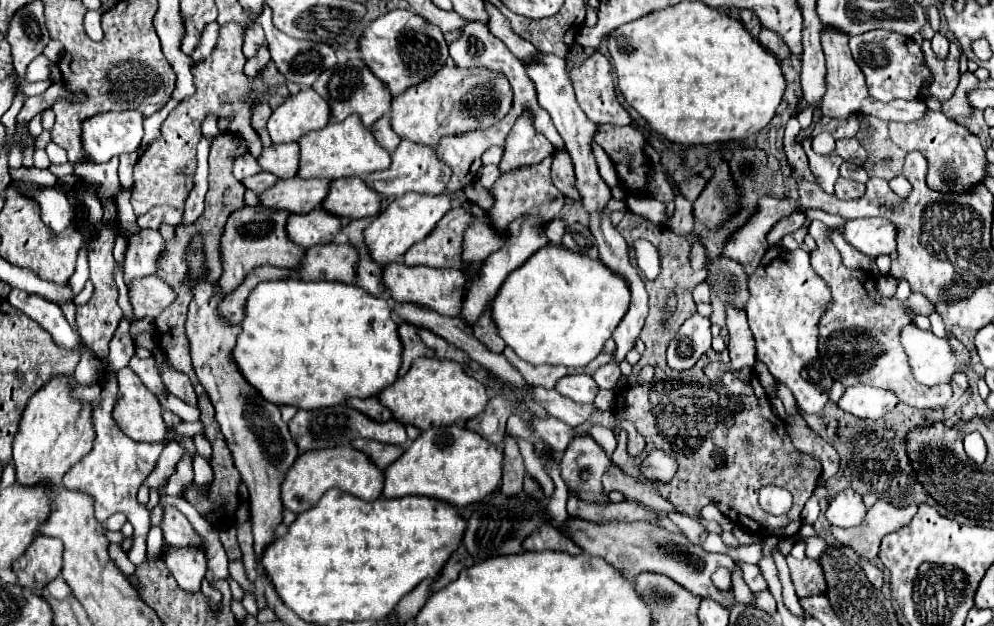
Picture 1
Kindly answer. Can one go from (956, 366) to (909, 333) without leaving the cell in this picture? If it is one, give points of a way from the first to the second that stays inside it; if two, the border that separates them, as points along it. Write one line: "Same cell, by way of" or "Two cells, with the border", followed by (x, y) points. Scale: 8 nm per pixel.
Same cell, by way of (931, 359)

